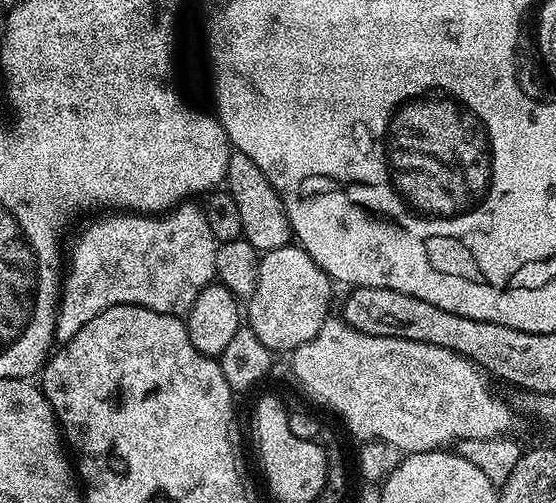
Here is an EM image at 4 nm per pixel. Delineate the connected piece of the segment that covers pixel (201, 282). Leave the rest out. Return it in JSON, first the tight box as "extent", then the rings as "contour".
{"extent":[56,202,217,342],"contour":[[[186,202],[178,204],[176,208],[164,214],[138,214],[136,212],[118,211],[116,214],[101,214],[98,220],[93,220],[81,232],[81,237],[73,244],[73,249],[67,252],[67,267],[63,272],[63,283],[61,285],[61,295],[57,306],[57,331],[56,339],[61,342],[67,342],[71,338],[75,338],[75,334],[79,334],[79,330],[83,326],[87,326],[87,322],[91,322],[91,318],[95,318],[95,314],[99,314],[103,310],[107,310],[111,306],[119,306],[120,304],[138,304],[147,310],[155,310],[159,314],[171,314],[172,316],[184,317],[191,310],[191,306],[195,302],[195,298],[199,298],[199,294],[207,285],[214,283],[217,271],[215,270],[215,258],[217,257],[217,239],[215,234],[211,234],[211,226],[207,226],[207,218],[205,217],[204,207],[197,202]]]}

